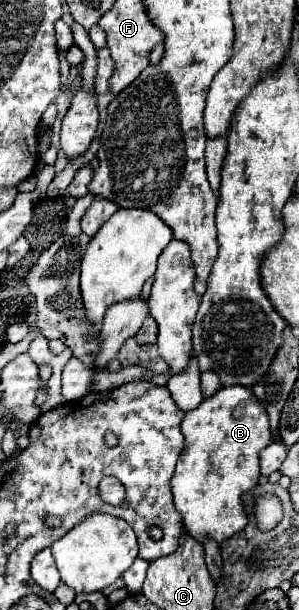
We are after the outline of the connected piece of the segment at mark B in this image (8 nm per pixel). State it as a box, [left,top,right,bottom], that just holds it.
[170,386,272,546]

